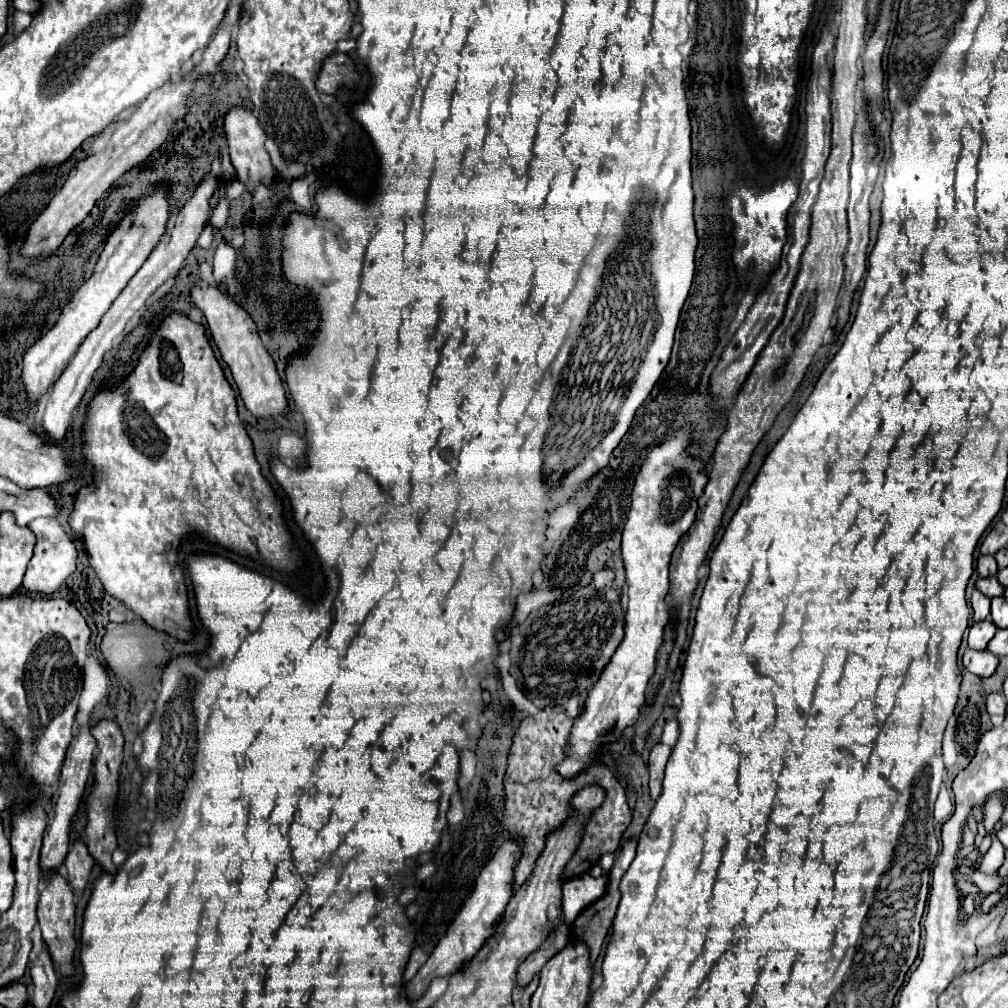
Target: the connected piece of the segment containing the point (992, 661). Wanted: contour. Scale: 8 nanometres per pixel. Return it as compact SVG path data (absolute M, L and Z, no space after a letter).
M966 648L964 658L962 658L962 664L972 674L976 674L980 678L988 678L988 676L992 676L996 672L998 658L992 652L988 652L988 650L972 650L972 648Z

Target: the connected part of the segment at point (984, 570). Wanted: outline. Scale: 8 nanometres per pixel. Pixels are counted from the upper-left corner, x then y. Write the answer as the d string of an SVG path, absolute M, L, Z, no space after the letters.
M980 556L978 558L978 566L976 566L980 578L988 578L988 576L994 576L998 572L996 568L996 560L994 556Z

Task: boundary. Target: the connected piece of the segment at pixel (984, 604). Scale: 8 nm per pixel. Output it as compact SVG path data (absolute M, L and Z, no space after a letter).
M980 590L972 592L970 606L972 606L972 618L974 618L974 622L986 620L990 616L990 598L984 596Z

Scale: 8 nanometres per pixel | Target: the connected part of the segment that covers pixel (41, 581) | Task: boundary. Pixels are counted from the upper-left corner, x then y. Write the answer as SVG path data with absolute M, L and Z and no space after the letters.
M38 518L30 524L32 530L36 530L36 548L34 548L34 556L28 564L26 576L24 576L24 590L28 592L38 592L38 594L54 594L64 582L66 578L76 570L76 546L72 542L72 538L64 532L64 528L58 524L56 518Z

